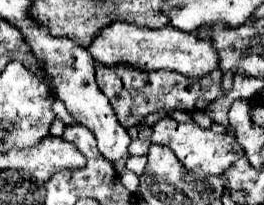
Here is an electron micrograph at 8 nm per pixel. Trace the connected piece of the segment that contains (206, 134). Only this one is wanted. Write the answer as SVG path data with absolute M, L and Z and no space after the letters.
M173 118L157 120L151 126L151 138L149 140L151 140L151 144L169 146L175 152L175 156L189 170L187 180L201 180L211 176L211 174L223 174L241 156L241 146L237 144L235 136L215 134L213 130L201 128L195 122L177 122Z

